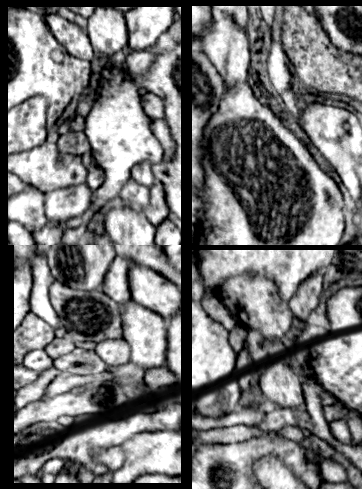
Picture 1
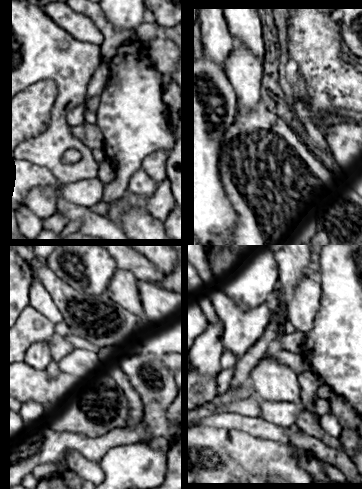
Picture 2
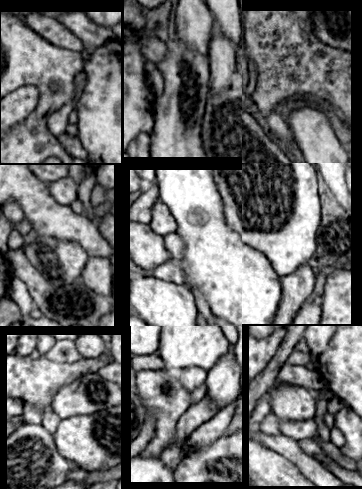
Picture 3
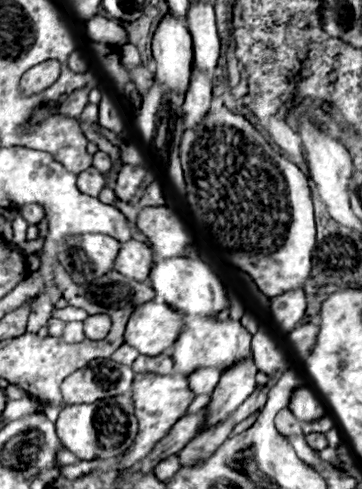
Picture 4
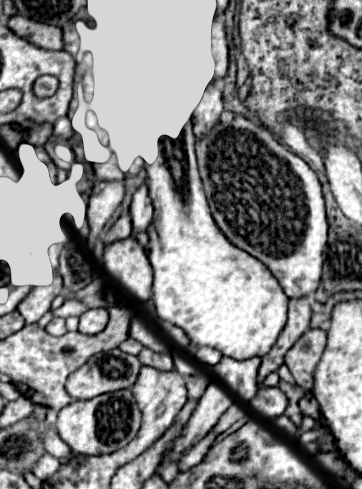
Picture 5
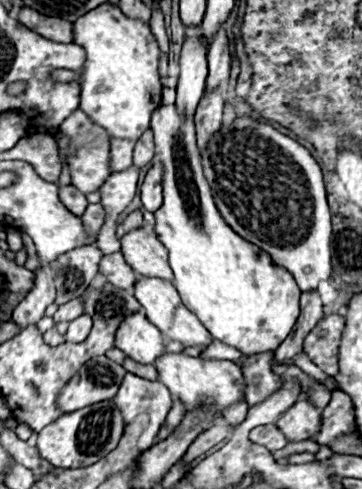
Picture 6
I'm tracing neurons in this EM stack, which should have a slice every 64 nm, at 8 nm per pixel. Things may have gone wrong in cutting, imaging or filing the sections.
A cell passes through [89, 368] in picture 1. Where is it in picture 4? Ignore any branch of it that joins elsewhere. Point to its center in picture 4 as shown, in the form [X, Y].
[74, 333]

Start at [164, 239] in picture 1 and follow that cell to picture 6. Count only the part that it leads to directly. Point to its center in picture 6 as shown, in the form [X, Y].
[152, 186]

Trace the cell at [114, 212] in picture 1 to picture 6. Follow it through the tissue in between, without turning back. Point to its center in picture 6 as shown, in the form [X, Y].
[144, 252]

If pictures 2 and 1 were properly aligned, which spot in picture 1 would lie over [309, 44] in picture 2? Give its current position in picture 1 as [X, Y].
[296, 37]

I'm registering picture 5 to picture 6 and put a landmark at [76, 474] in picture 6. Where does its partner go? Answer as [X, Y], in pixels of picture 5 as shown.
[93, 461]

